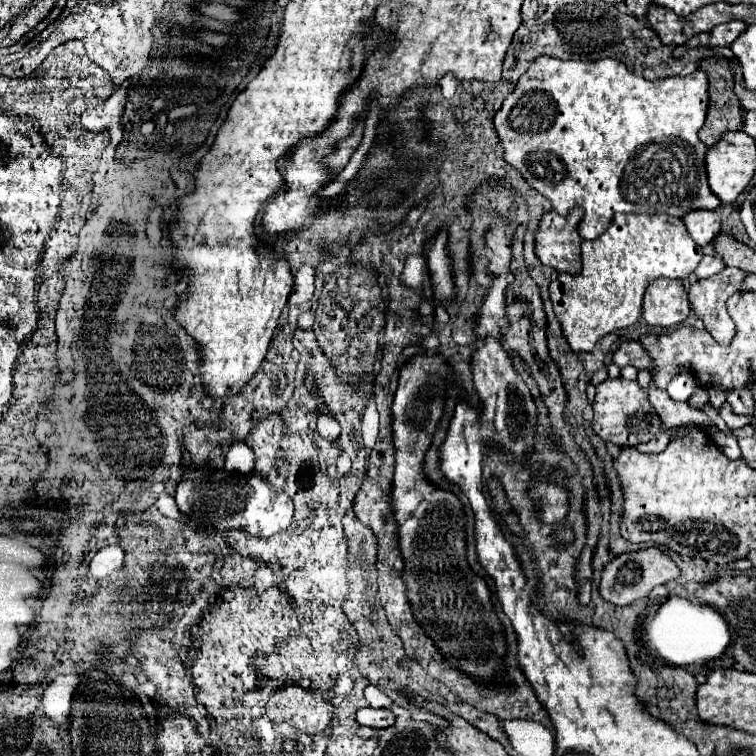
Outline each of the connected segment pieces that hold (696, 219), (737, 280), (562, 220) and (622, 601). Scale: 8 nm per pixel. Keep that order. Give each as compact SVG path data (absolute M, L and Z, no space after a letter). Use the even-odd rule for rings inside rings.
M696 211L696 213L688 213L688 217L682 219L688 227L688 233L690 237L700 245L700 247L706 247L710 245L716 235L720 233L720 219L714 211Z
M726 267L716 277L692 283L688 291L688 299L696 317L704 321L708 333L722 345L728 345L732 333L736 333L736 327L726 313L726 301L736 291L742 291L744 279L746 273L742 269Z
M572 209L566 217L556 211L544 213L536 233L536 255L542 265L570 275L580 273L580 245L584 241L578 233L578 219L582 215L574 215L576 211ZM568 219L574 223L568 223Z
M648 547L648 549L640 549L634 553L624 553L624 555L614 557L602 573L600 595L612 605L630 605L638 599L648 597L654 587L664 585L676 577L680 577L680 567L662 549Z

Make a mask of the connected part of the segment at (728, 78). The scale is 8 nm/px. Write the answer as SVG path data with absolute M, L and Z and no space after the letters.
M708 57L700 65L710 81L710 105L708 105L708 117L704 127L700 129L698 137L708 147L720 141L720 137L728 131L742 129L744 117L740 101L734 95L734 73L730 69L730 61L724 57Z

